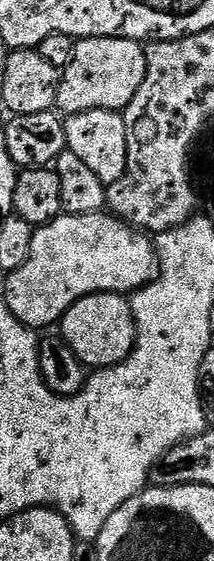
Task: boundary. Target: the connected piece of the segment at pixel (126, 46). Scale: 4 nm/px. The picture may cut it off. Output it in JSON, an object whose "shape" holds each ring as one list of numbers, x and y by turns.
{"shape":[[93,37,76,42,73,61,62,68,55,107,64,116,89,113,89,109,122,112,145,81,147,53,138,39]]}

